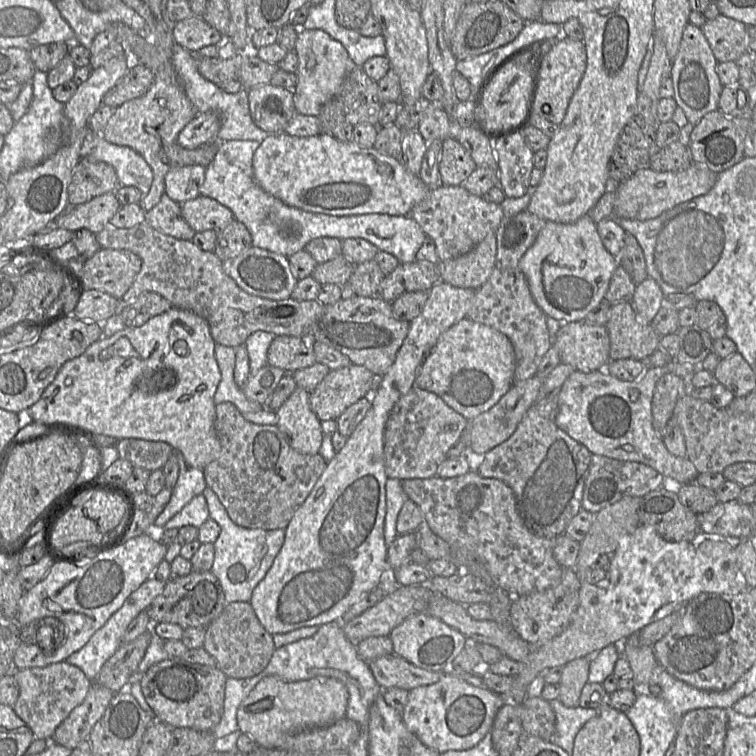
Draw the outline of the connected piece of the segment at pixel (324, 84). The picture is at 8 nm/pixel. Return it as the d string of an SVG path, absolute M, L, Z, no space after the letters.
M301 29L296 39L297 84L293 89L296 113L317 116L322 106L341 90L348 74L357 66L345 47L321 29Z

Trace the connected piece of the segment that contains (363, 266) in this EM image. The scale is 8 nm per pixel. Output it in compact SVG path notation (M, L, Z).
M368 260L355 265L348 283L355 295L379 297L381 282L385 276L375 260Z

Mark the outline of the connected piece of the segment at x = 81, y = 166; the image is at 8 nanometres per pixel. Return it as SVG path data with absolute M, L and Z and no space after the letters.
M83 157L72 172L68 186L70 206L86 203L93 198L114 192L120 186L115 169L102 161Z

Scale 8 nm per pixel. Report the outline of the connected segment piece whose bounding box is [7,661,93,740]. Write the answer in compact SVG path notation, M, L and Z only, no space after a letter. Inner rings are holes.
M66 661L54 663L54 664L51 664L49 666L46 666L46 667L29 668L29 669L23 669L23 670L18 670L18 669L14 668L12 673L7 674L7 675L13 675L13 677L15 678L15 680L17 681L18 686L19 686L19 696L18 696L16 703L13 706L15 713L32 730L35 739L45 739L45 740L52 739L52 736L53 736L55 730L57 729L57 727L67 718L67 716L71 713L71 711L74 708L76 708L78 705L80 705L83 702L83 700L85 699L85 697L86 697L86 695L87 695L87 693L88 693L92 683L93 683L91 680L89 680L87 678L87 676L84 674L84 672L80 668L71 665L71 664L67 663Z

